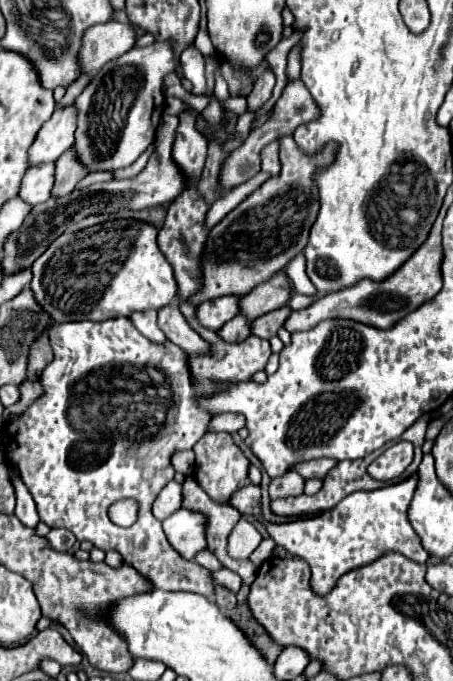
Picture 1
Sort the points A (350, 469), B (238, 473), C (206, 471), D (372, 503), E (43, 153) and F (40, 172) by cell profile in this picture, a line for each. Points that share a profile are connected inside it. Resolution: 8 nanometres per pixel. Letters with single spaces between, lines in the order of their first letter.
A
B C
D
E
F

